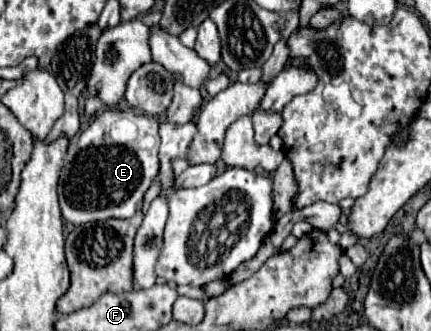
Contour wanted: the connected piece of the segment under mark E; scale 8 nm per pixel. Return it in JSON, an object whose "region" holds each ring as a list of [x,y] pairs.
{"region":[[[106,109],[70,143],[60,171],[58,195],[62,217],[72,225],[104,219],[128,219],[154,183],[158,163],[158,121],[134,111]]]}

